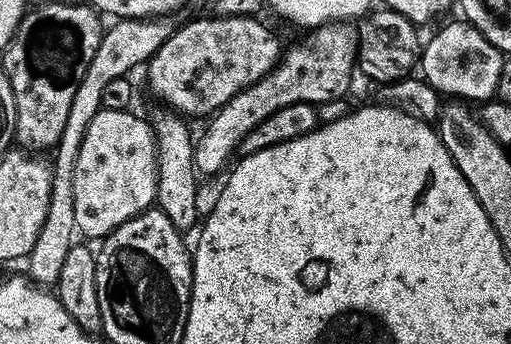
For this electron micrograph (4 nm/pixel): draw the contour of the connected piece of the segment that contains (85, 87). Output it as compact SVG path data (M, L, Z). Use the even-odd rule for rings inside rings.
M168 17L145 18L145 19L123 19L115 20L111 28L110 26L103 32L100 45L96 49L96 54L92 57L92 62L88 65L88 70L85 71L84 77L80 81L79 87L76 89L75 98L72 99L71 110L68 113L68 120L64 125L64 132L58 140L54 148L55 157L52 157L51 173L52 191L49 197L48 215L45 216L44 226L40 229L40 234L37 235L36 243L33 244L33 249L26 258L28 264L27 274L30 279L42 287L52 287L58 282L61 264L64 263L65 256L74 244L77 225L75 223L75 199L74 199L74 177L76 157L79 155L80 143L83 142L84 131L87 130L88 123L92 121L99 110L102 108L102 92L109 81L116 78L125 77L131 74L131 70L138 65L143 66L149 62L152 54L156 52L163 44L174 34L176 28L175 22Z

